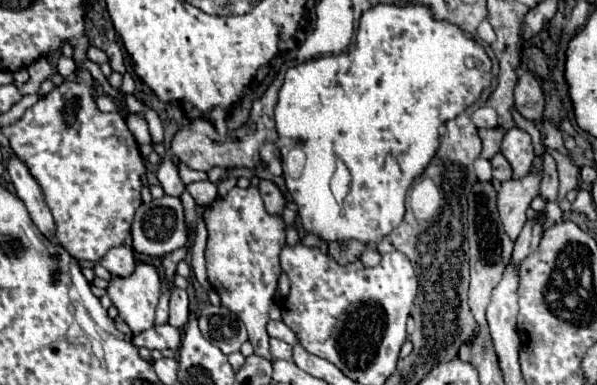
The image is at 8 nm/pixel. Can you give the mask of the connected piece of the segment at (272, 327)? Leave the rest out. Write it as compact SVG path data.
M269 320L267 322L267 334L271 336L271 338L279 338L279 340L285 340L285 342L289 342L291 346L293 344L297 344L297 336L279 320Z

